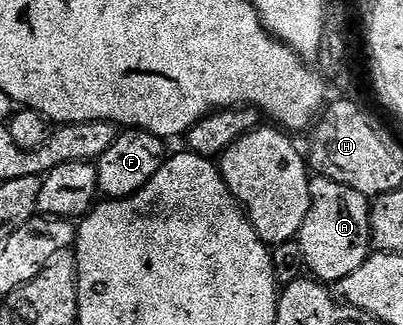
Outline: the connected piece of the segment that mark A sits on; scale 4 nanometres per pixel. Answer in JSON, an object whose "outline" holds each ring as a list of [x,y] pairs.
{"outline":[[[311,178],[308,217],[298,234],[300,249],[304,249],[306,271],[328,285],[338,285],[344,277],[356,273],[372,253],[370,212],[372,203],[367,196],[348,189],[331,179]]]}

